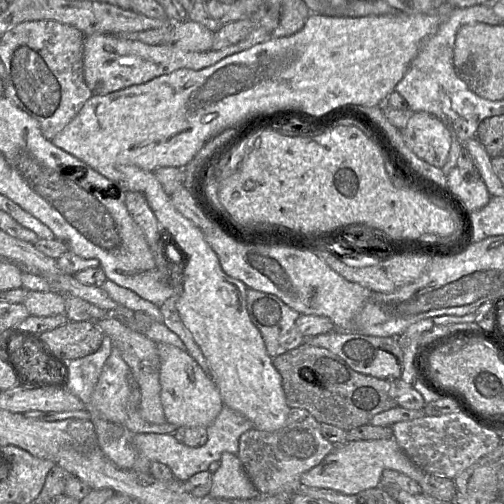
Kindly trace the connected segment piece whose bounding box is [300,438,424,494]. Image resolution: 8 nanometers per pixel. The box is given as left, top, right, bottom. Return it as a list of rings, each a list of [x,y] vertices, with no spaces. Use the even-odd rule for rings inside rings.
[[[391,438],[345,441],[336,445],[322,462],[300,476],[300,483],[303,487],[328,488],[344,494],[357,494],[378,487],[382,473],[386,469],[398,471],[418,483],[424,476],[424,471],[415,465],[400,448],[396,440]]]

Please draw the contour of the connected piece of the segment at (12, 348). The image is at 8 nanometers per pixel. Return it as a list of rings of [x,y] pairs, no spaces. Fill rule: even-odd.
[[[14,334],[8,339],[8,361],[16,371],[19,384],[29,387],[66,385],[67,366],[47,355],[31,337]]]

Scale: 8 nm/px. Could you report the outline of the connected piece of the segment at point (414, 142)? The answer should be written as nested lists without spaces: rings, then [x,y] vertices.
[[[413,112],[401,134],[405,144],[422,160],[442,168],[449,156],[452,138],[449,128],[436,116]]]

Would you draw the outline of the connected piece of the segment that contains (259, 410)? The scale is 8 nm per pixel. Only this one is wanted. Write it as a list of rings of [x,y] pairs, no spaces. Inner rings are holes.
[[[134,165],[120,166],[119,171],[121,187],[126,192],[140,192],[145,196],[160,227],[169,232],[173,242],[184,252],[182,282],[175,306],[208,363],[209,376],[216,384],[224,405],[243,414],[258,430],[272,432],[280,429],[290,407],[283,390],[282,376],[273,365],[262,335],[248,314],[247,286],[222,270],[202,230],[175,209],[154,171]]]

